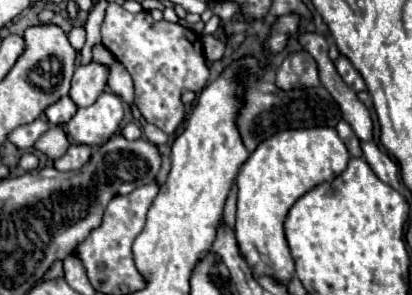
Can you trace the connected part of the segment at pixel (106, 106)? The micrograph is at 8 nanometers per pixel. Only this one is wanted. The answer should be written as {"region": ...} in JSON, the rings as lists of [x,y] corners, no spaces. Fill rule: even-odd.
{"region":[[[102,92],[100,98],[88,106],[88,108],[78,108],[76,116],[68,122],[68,134],[72,136],[74,142],[78,144],[86,144],[86,146],[100,146],[104,144],[110,136],[114,136],[120,128],[120,122],[122,122],[122,116],[124,116],[124,110],[122,110],[122,100],[112,94],[112,92]]]}

